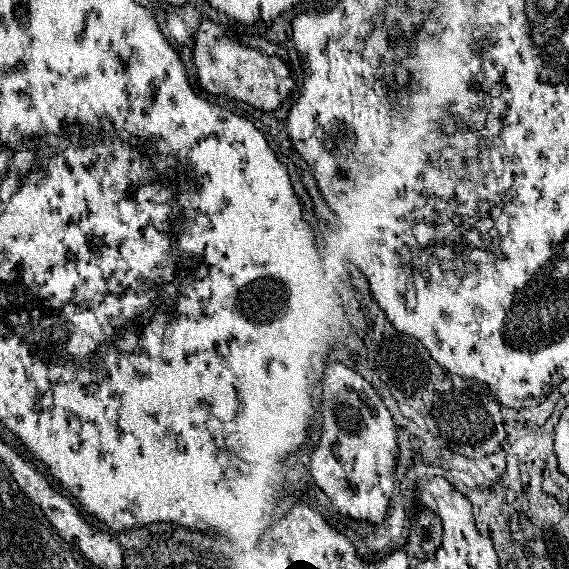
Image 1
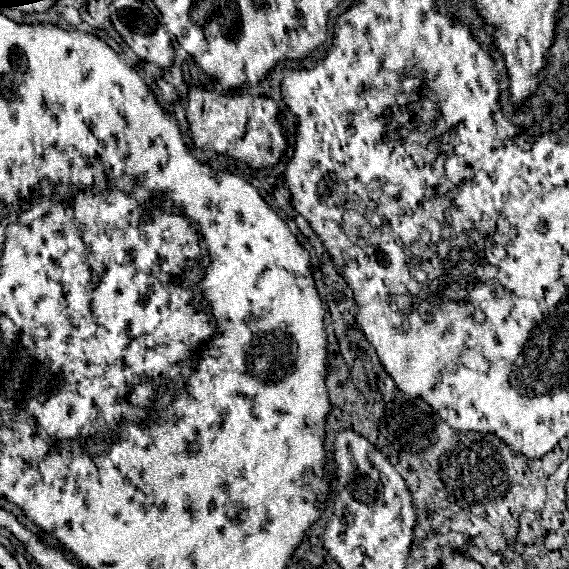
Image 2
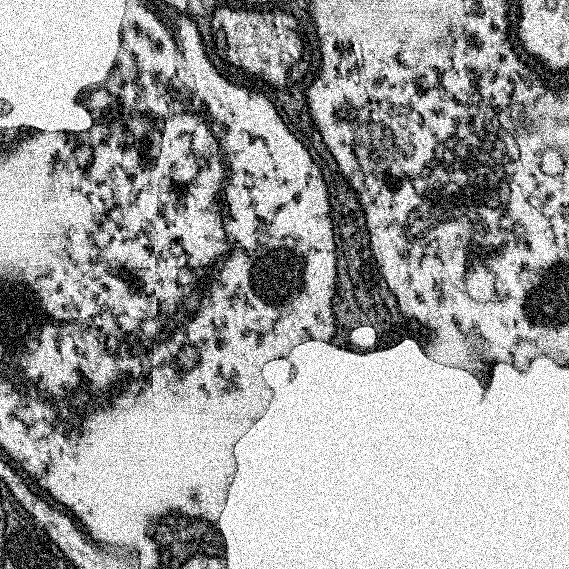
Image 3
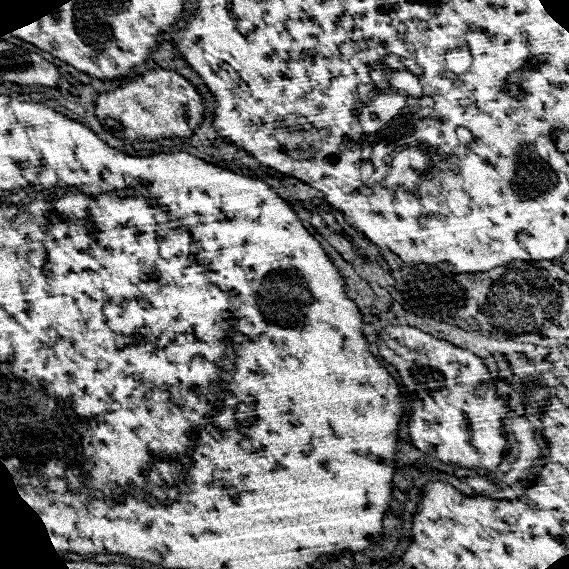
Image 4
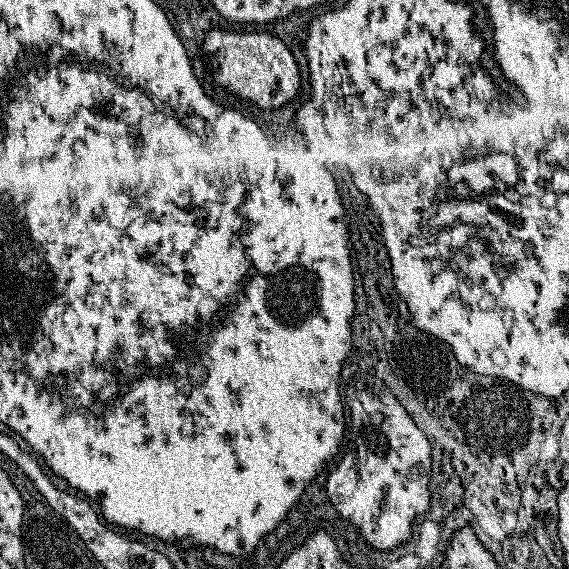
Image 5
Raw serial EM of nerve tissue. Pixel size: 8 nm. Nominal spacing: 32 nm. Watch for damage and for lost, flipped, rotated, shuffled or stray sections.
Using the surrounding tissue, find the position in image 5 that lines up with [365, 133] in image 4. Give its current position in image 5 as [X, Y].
[444, 195]

